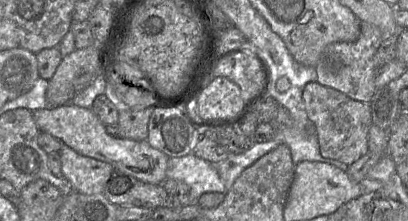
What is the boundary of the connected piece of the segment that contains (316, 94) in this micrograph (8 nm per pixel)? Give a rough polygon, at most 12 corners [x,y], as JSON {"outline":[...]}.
{"outline":[[318,82],[302,99],[323,157],[369,151],[370,103]]}

